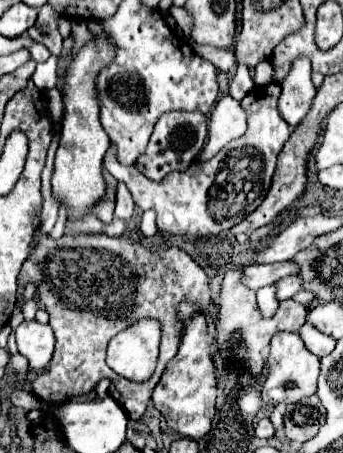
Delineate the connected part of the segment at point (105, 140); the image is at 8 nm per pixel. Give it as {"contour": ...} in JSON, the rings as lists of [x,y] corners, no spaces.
{"contour":[[[89,20],[89,32],[91,40],[71,58],[61,98],[63,98],[63,122],[61,122],[61,142],[55,156],[55,172],[53,172],[53,192],[55,198],[61,204],[69,206],[69,216],[83,216],[89,212],[91,206],[95,206],[103,194],[105,194],[105,180],[101,176],[103,170],[103,156],[109,148],[109,136],[105,134],[101,122],[99,122],[99,92],[95,86],[95,78],[99,78],[99,72],[103,66],[109,66],[115,58],[115,44],[111,38],[107,38],[107,32],[103,30],[101,20]]]}

